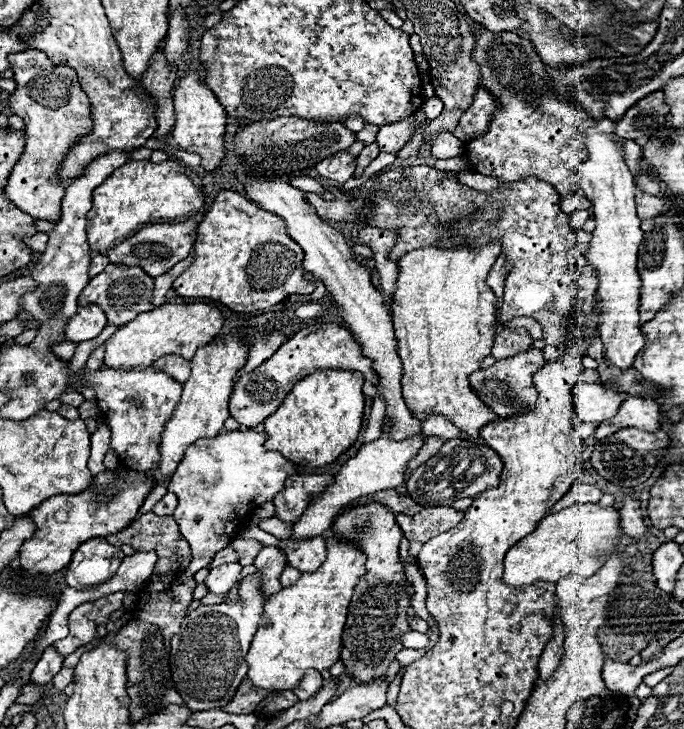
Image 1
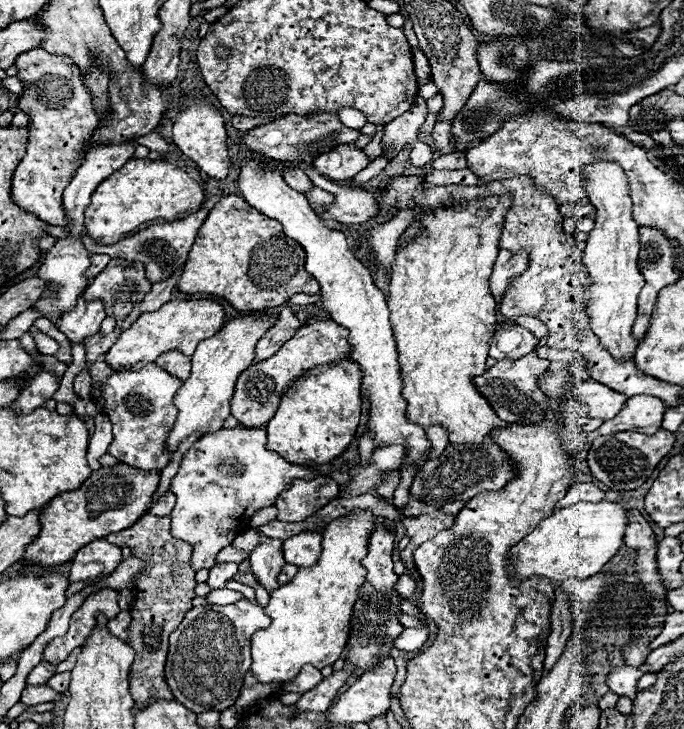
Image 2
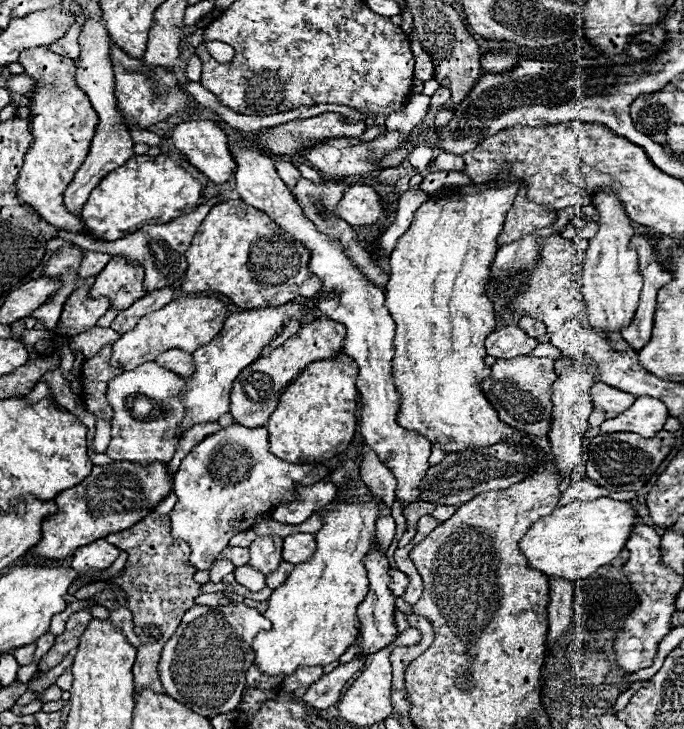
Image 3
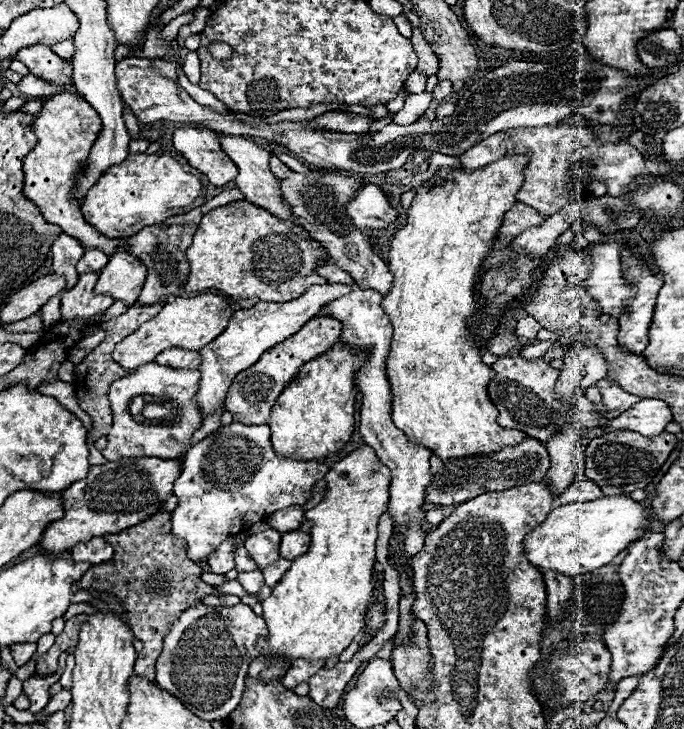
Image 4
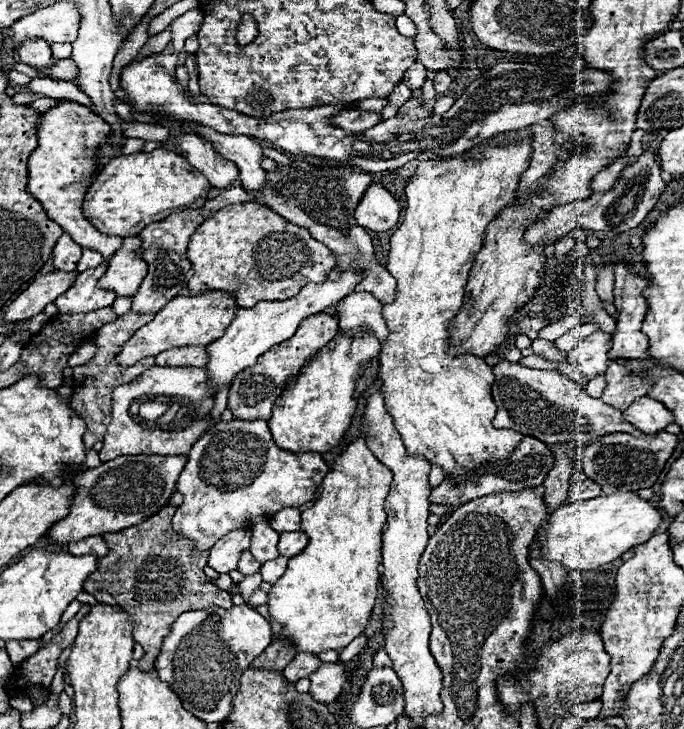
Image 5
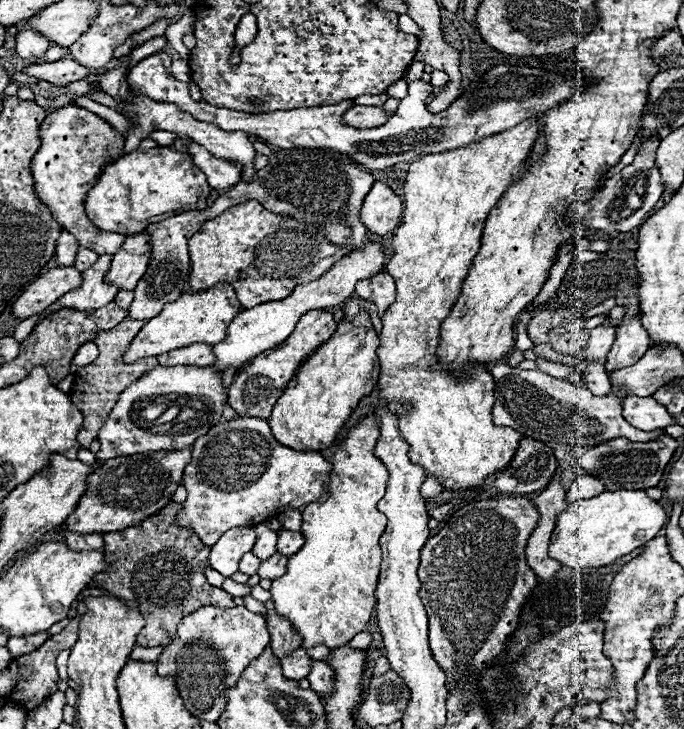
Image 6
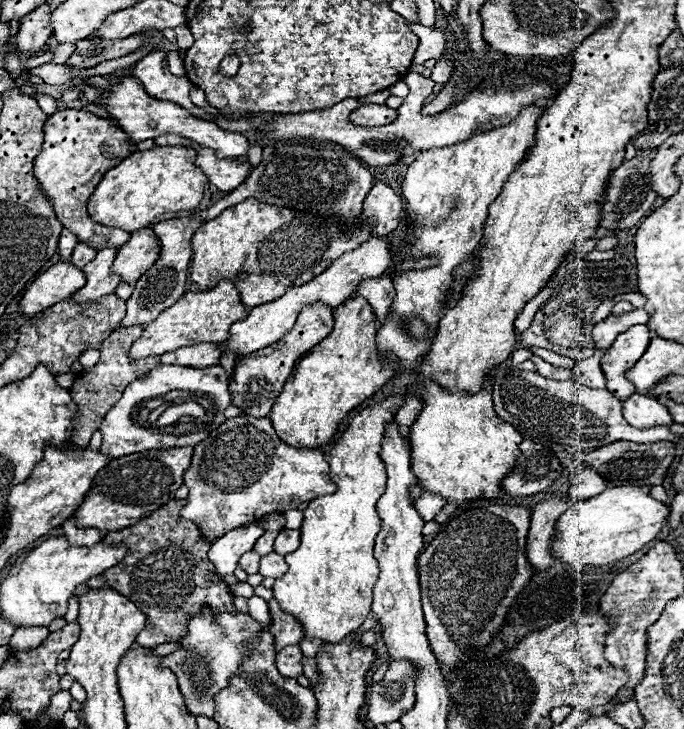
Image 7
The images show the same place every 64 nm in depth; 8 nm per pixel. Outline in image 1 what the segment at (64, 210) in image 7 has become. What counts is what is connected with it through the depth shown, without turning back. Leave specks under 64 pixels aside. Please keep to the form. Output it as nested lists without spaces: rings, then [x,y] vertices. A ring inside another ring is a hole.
[[[40,50],[16,52],[10,56],[10,64],[18,84],[16,92],[10,96],[10,108],[26,122],[26,146],[22,158],[16,162],[8,178],[6,196],[26,214],[38,220],[58,222],[60,200],[68,186],[60,178],[60,166],[70,148],[76,146],[78,140],[92,130],[90,98],[84,94],[74,68],[62,64],[56,66]]]

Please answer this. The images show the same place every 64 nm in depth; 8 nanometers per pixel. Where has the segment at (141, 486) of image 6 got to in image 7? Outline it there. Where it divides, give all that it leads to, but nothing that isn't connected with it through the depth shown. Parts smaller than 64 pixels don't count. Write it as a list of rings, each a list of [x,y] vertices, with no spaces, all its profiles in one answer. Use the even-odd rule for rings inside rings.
[[[166,448],[166,450],[146,450],[122,458],[114,458],[106,468],[94,478],[94,488],[86,494],[84,504],[76,510],[76,520],[80,528],[98,528],[114,532],[136,524],[142,516],[150,516],[154,508],[170,502],[176,490],[182,486],[182,476],[190,468],[192,448]]]

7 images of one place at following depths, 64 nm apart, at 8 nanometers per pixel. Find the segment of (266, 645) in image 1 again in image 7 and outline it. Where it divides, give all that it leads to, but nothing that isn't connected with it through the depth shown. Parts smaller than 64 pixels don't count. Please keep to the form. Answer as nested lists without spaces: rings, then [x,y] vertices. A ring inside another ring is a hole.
[[[392,392],[382,402],[356,414],[342,438],[330,448],[330,478],[338,486],[334,494],[320,496],[312,500],[304,510],[304,524],[300,528],[300,548],[284,556],[288,572],[276,580],[274,598],[280,602],[282,610],[294,614],[300,624],[306,628],[308,638],[320,638],[324,642],[342,642],[350,632],[360,628],[360,624],[370,614],[372,606],[372,588],[378,578],[378,564],[374,560],[374,538],[380,528],[380,518],[376,514],[376,502],[386,488],[386,470],[380,458],[380,446],[386,434],[386,424],[394,420],[398,408],[404,406],[404,396]]]

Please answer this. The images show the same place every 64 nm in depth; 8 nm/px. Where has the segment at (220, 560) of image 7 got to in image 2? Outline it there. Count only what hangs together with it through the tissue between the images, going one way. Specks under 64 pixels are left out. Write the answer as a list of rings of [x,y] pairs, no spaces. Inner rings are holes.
[[[226,562],[226,564],[216,564],[214,568],[210,568],[208,584],[210,584],[214,590],[224,588],[226,580],[232,578],[236,572],[238,572],[238,564],[230,564],[230,562]]]

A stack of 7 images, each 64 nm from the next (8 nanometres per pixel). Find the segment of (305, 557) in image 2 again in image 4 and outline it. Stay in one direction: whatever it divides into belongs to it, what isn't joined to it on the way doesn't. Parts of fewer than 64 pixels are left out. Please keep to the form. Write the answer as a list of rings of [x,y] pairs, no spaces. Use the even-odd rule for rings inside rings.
[[[286,532],[282,534],[282,542],[280,542],[280,556],[286,560],[294,560],[302,554],[306,554],[310,548],[310,536],[306,532]]]

